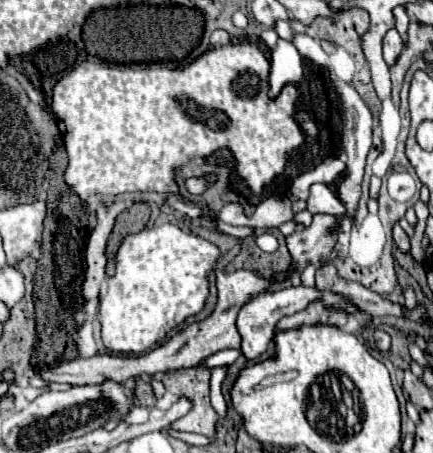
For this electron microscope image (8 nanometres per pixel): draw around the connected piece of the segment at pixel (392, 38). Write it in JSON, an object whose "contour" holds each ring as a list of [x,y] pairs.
{"contour":[[[389,30],[383,38],[383,58],[385,58],[387,66],[395,66],[397,58],[401,56],[401,50],[403,50],[403,42],[401,42],[397,30]]]}

